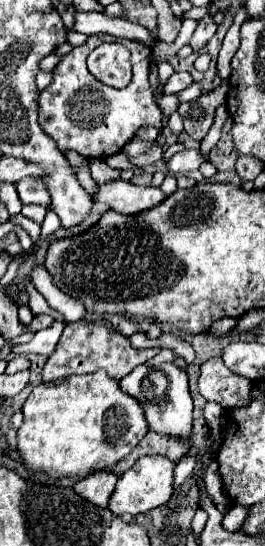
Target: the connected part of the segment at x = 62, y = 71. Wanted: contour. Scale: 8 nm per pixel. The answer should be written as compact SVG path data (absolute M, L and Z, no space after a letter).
M93 34L83 46L77 46L67 56L63 56L59 66L53 70L53 82L39 96L41 130L45 130L45 134L55 140L61 152L73 150L85 158L107 158L121 152L121 148L137 134L141 126L161 128L161 110L155 104L149 86L151 48L141 42L127 40L133 62L133 78L127 88L117 90L93 78L85 64L89 52L103 42L117 42L117 38L109 34Z

